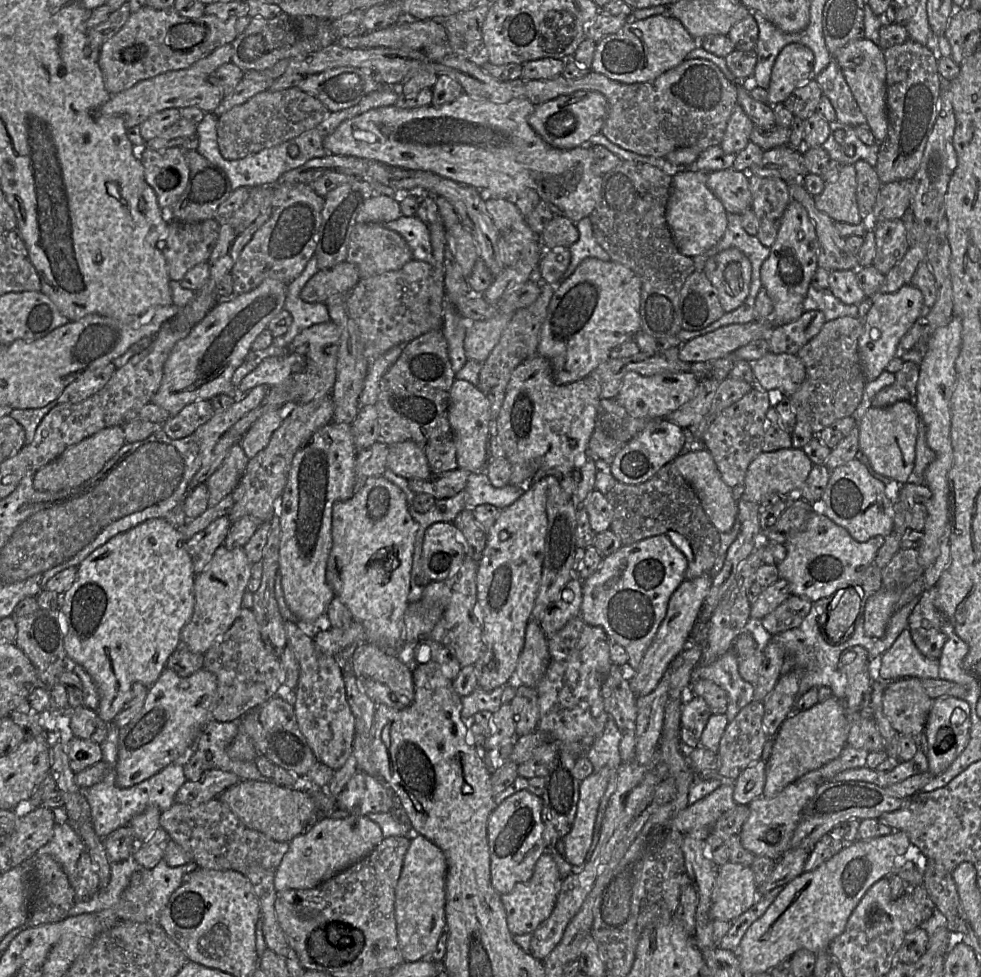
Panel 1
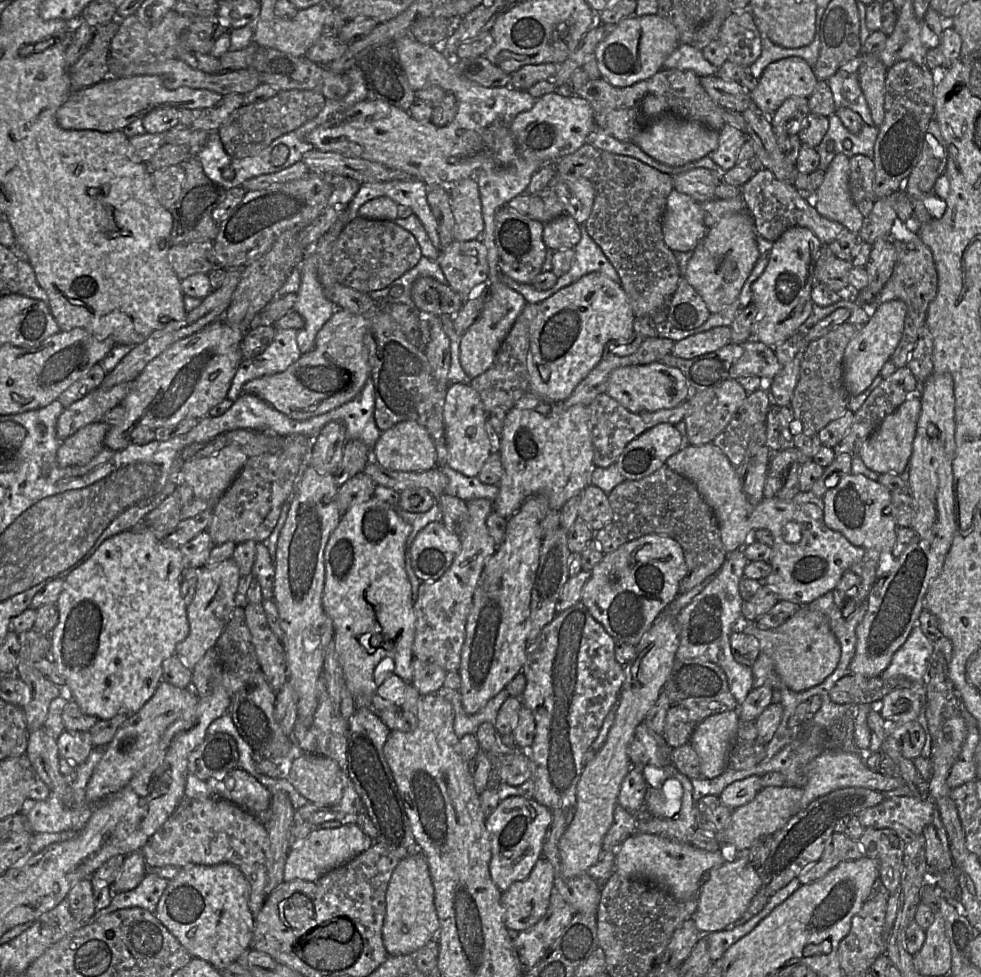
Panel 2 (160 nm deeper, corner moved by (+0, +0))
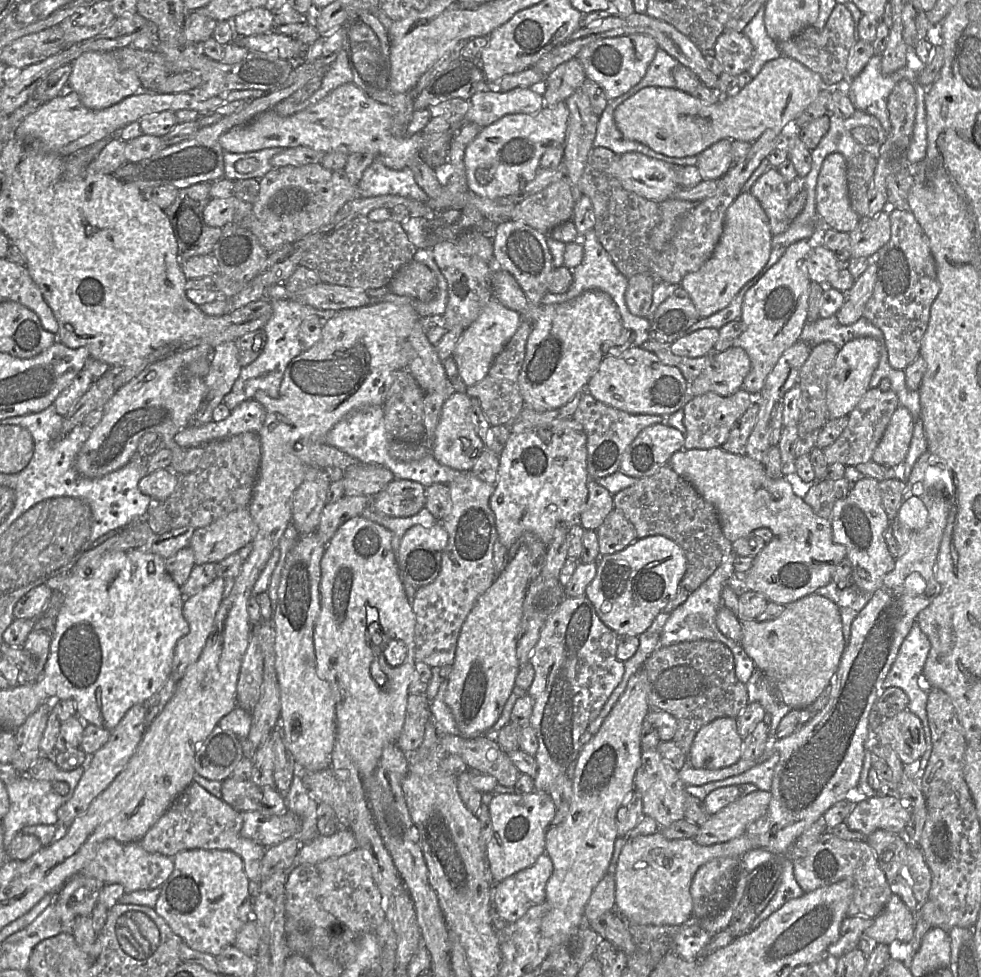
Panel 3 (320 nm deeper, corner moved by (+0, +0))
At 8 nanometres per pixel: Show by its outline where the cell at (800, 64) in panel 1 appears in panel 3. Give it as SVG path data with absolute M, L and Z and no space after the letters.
M782 55L766 62L760 72L744 88L722 97L715 104L704 103L676 87L644 87L615 109L614 122L625 138L640 142L655 152L670 157L698 156L706 148L722 139L752 143L767 129L773 129L776 133L790 130L794 120L825 89L828 87L818 73L799 61Z

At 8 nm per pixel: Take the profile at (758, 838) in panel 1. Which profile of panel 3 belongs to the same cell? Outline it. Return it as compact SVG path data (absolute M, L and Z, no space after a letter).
M756 790L727 805L701 826L694 841L701 846L729 842L746 833L748 826L767 814L771 793Z

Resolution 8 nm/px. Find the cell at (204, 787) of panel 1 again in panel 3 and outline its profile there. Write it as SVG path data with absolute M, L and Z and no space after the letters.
M232 776L222 781L222 799L240 812L256 811L265 814L284 814L287 810L286 799L275 787L258 786L251 780L238 780Z

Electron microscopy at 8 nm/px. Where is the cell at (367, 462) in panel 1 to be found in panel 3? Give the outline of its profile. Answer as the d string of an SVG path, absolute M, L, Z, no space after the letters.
M345 495L337 502L326 504L315 533L328 545L337 530L351 518L360 516L370 503L371 497Z

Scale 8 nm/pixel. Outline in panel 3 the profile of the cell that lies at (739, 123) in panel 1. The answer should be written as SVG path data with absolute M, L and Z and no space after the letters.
M722 139L702 151L697 157L696 167L702 180L718 180L733 165L731 143L733 140Z

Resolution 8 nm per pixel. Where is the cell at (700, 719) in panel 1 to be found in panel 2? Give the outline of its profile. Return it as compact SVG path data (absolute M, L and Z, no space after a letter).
M671 706L666 714L665 729L662 737L670 748L677 748L690 742L697 724L681 706Z

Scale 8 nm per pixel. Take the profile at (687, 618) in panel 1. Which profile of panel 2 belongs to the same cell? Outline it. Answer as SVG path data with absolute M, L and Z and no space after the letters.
M666 608L658 614L636 646L635 659L624 666L625 679L620 690L614 724L595 758L584 765L577 785L574 817L559 841L562 873L567 878L587 873L600 859L604 837L614 821L614 809L618 804L621 785L632 768L628 748L636 727L645 721L647 713L663 691L676 661L678 647L677 619Z

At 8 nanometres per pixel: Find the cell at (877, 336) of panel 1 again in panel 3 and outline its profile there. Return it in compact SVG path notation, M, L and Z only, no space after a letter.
M872 337L850 340L839 350L827 383L827 407L829 419L849 415L869 389L871 376L880 358L880 343Z

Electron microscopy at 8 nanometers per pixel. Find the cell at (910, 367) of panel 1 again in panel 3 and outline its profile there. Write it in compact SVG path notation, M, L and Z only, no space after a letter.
M878 386L869 388L848 415L848 423L838 439L823 449L827 464L839 462L845 466L856 466L870 461L898 405L898 397L894 391L882 391Z

